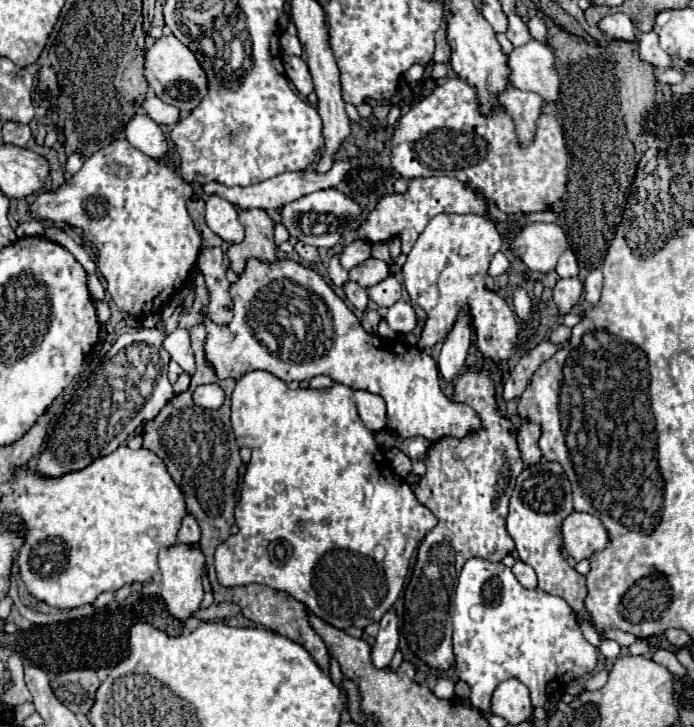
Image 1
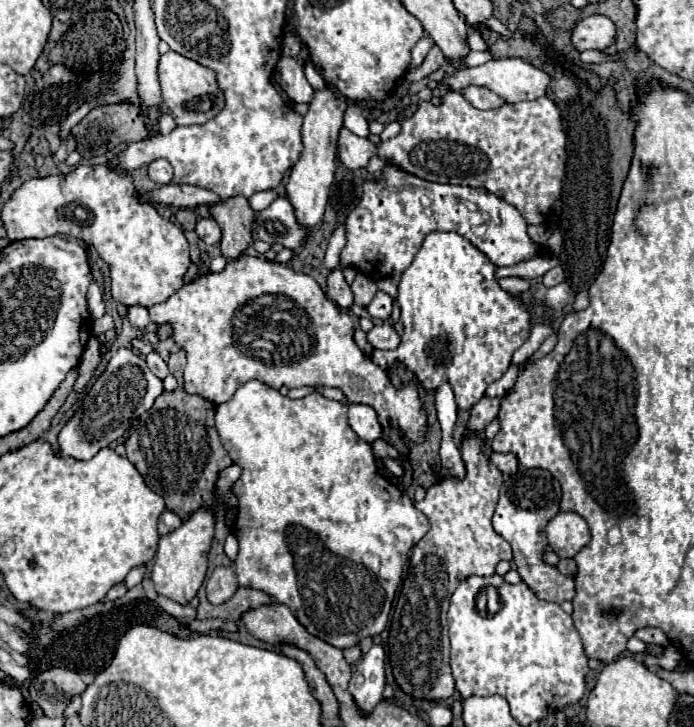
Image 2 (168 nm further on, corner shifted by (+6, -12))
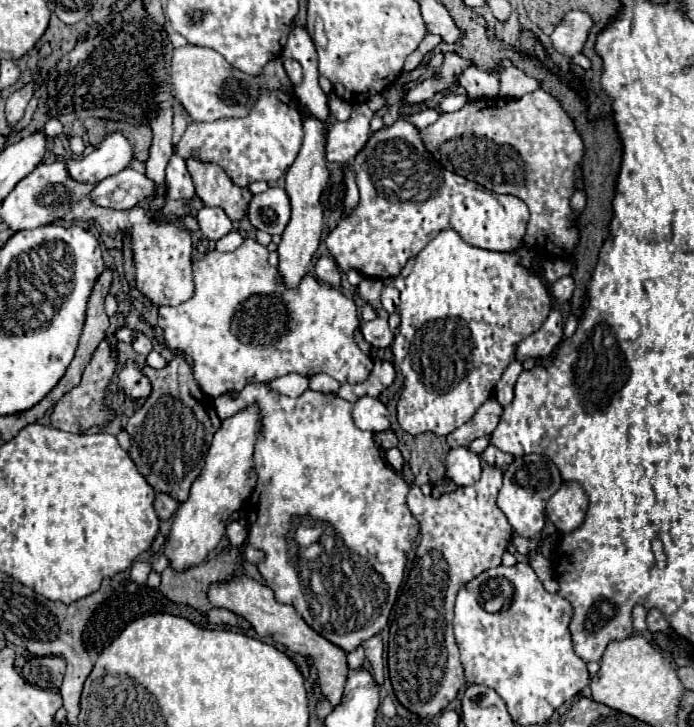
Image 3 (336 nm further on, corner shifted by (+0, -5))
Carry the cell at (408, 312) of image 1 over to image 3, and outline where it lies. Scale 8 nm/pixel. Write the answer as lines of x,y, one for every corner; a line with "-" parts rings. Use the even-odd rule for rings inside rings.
377,317
373,321
363,323
361,333
363,333
365,341
377,349
387,349
393,343
393,331
389,329
387,319
383,319
383,317

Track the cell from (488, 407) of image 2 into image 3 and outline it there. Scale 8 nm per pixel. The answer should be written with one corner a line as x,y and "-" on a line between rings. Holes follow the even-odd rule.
489,397
465,425
461,425
459,429
447,435
449,447
469,445
473,439
493,433
501,419
501,413
503,413
503,407
497,403
495,397

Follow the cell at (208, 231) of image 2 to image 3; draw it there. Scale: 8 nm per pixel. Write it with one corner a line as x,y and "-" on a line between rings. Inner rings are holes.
201,207
197,211
197,221
199,221
201,233
213,241
225,237
233,229
233,223
225,215
225,211
219,207

